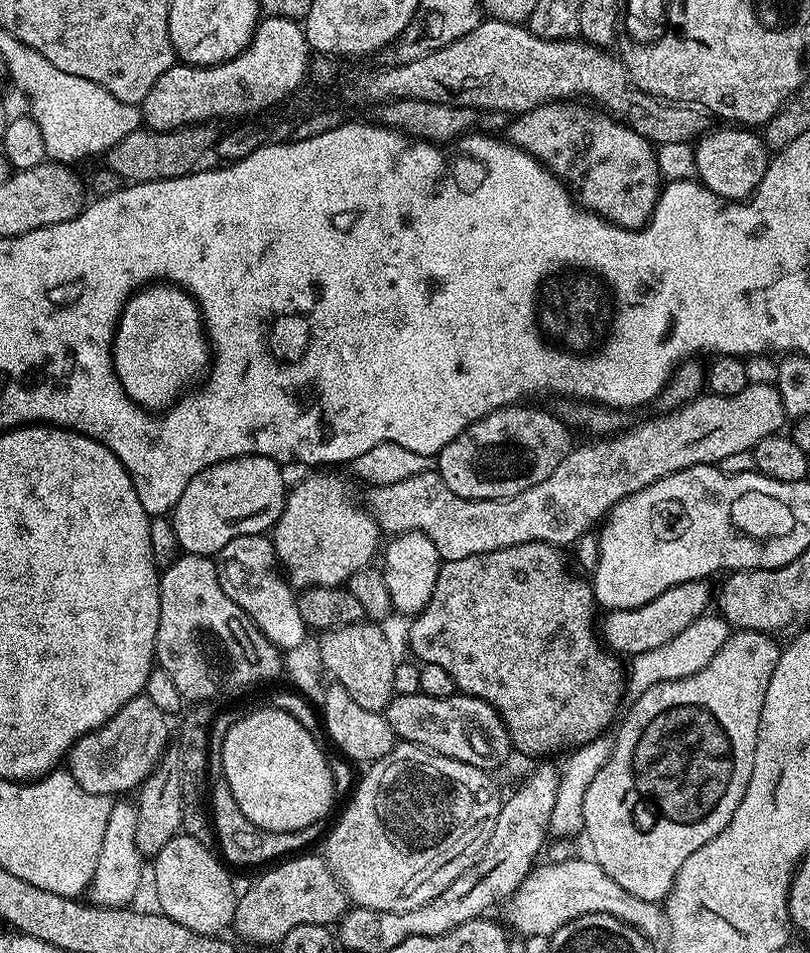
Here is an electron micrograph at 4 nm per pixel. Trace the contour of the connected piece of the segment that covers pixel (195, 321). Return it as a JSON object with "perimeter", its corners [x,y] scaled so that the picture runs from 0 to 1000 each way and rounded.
{"perimeter":[[[189,296],[165,306],[148,327],[143,354],[138,356],[138,383],[154,413],[174,428],[202,430],[217,423],[241,395],[251,396],[259,382],[259,358],[252,347],[252,333],[242,314],[226,302],[206,296]]]}

